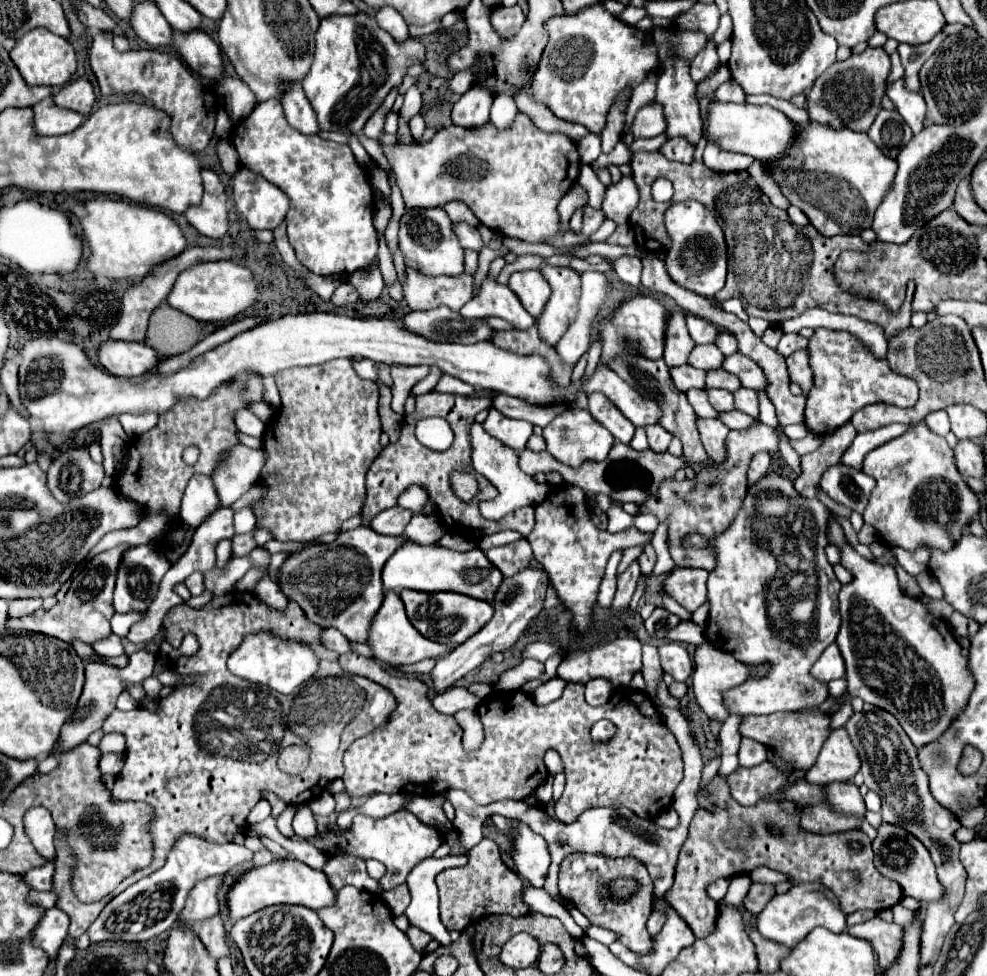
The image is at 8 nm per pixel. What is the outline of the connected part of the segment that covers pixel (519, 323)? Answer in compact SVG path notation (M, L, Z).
M486 276L482 280L480 294L468 302L460 314L464 318L484 318L484 316L498 316L514 324L518 330L526 330L534 326L534 318L526 312L518 296L508 288L508 284L498 284L496 278Z

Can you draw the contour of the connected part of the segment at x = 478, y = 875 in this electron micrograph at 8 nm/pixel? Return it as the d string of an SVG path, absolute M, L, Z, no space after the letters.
M484 838L468 852L468 864L462 868L450 868L436 876L440 896L440 920L448 930L462 932L469 924L494 914L512 914L524 916L526 904L522 906L518 900L518 892L522 892L520 876L510 870L500 856L500 850L494 840Z

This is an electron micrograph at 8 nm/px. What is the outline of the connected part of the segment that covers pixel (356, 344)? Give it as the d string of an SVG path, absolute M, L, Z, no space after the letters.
M300 314L282 316L260 324L248 332L238 334L230 342L206 352L192 360L190 366L182 368L170 378L158 378L152 374L148 380L122 380L110 376L106 370L96 366L86 352L74 344L58 338L36 338L24 344L20 362L20 400L30 416L42 422L46 432L70 434L102 418L124 414L124 412L164 412L174 404L178 396L206 398L218 384L230 382L238 372L258 372L260 376L274 376L278 370L292 366L314 366L334 358L370 358L388 366L438 366L444 374L450 374L474 388L500 390L504 394L516 396L532 406L574 406L576 394L592 392L604 394L612 404L634 424L650 426L658 424L662 410L654 400L642 398L634 388L630 388L622 378L618 378L610 368L596 366L590 378L580 378L568 386L560 386L550 372L550 364L538 354L518 354L494 346L492 342L478 344L452 344L452 342L432 342L416 332L410 332L398 320L386 318L350 318L340 314Z

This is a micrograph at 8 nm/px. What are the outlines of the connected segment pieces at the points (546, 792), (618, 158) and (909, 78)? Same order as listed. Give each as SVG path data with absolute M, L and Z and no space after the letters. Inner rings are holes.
M548 776L540 786L538 786L538 802L536 806L546 810L546 804L552 800L552 776Z
M618 142L616 144L616 148L612 150L609 154L601 153L598 156L598 160L596 162L592 162L592 168L594 170L598 170L598 168L604 168L606 164L614 164L617 166L626 164L628 162L628 148L626 148L626 144L622 144L622 142Z
M940 32L938 36L934 36L934 40L926 42L926 44L920 44L920 46L910 46L910 44L900 44L898 46L898 54L902 58L902 64L904 64L904 80L906 80L906 88L912 90L912 92L918 92L920 90L920 84L918 84L918 68L924 64L926 58L930 58L938 46L948 38L946 32Z

